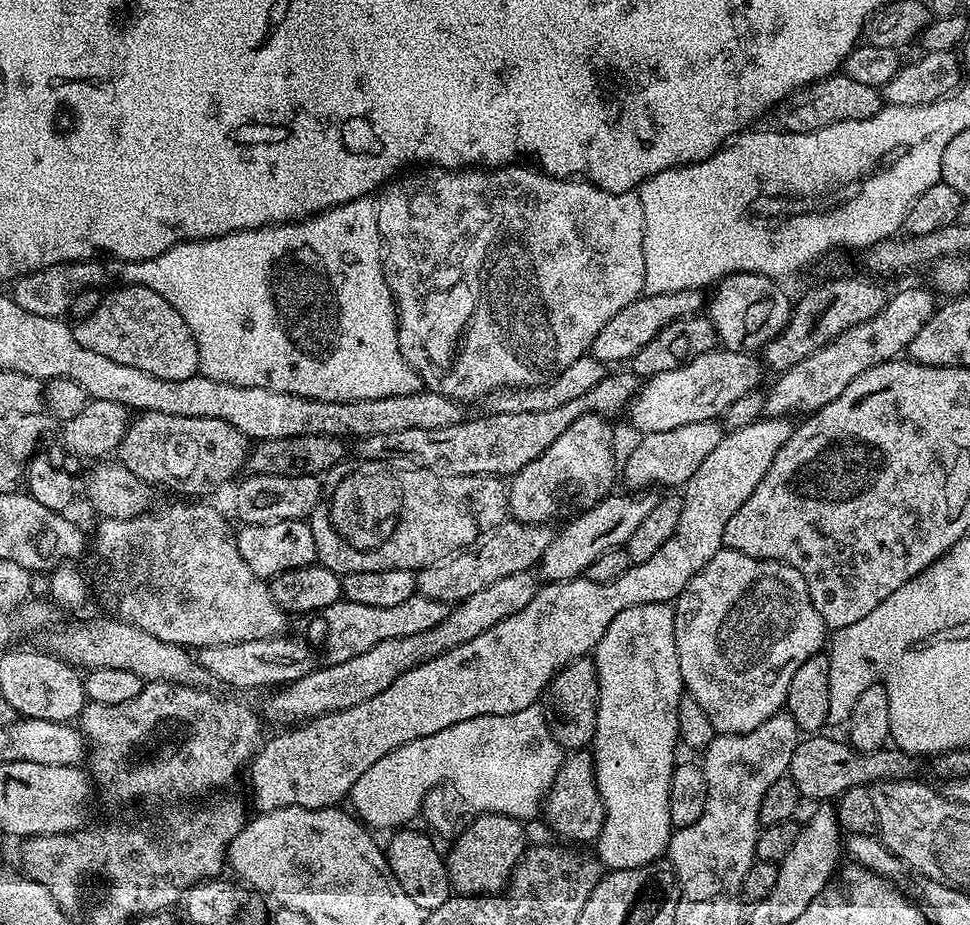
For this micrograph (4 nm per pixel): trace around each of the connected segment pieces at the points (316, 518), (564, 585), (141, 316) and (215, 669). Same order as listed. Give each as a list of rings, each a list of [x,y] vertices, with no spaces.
[[[356,458],[353,461],[353,464],[348,464],[349,462],[336,464],[326,473],[326,479],[322,484],[320,503],[317,504],[310,517],[317,561],[330,569],[331,572],[347,574],[350,572],[381,572],[382,570],[406,570],[407,568],[419,570],[421,568],[430,568],[444,563],[445,560],[452,559],[458,552],[471,549],[477,541],[495,533],[509,519],[508,489],[501,477],[445,476],[442,472],[431,472],[425,468],[401,466],[399,463],[385,462],[384,460],[361,460]]]
[[[761,418],[750,426],[729,431],[724,440],[718,442],[714,450],[710,450],[702,466],[694,470],[687,484],[683,485],[684,505],[682,518],[678,518],[678,530],[674,530],[666,546],[662,546],[654,558],[648,558],[641,564],[632,564],[608,584],[590,582],[586,578],[545,583],[535,598],[525,608],[518,610],[518,614],[510,614],[510,618],[490,626],[490,630],[478,634],[478,638],[472,638],[470,642],[451,648],[438,658],[406,670],[406,674],[396,678],[386,690],[382,690],[382,694],[374,694],[374,698],[366,698],[366,702],[353,708],[326,712],[315,720],[293,727],[296,729],[290,732],[280,730],[277,736],[269,740],[267,737],[246,769],[255,811],[282,810],[286,806],[330,808],[339,805],[340,799],[343,796],[345,799],[351,793],[354,782],[358,782],[358,778],[362,778],[362,774],[366,774],[366,770],[370,770],[378,758],[386,758],[390,750],[398,750],[398,746],[438,734],[438,730],[446,730],[446,726],[454,726],[470,718],[518,714],[518,710],[526,710],[537,703],[547,693],[548,684],[560,669],[573,660],[587,657],[595,649],[602,634],[606,634],[610,622],[614,622],[622,610],[639,604],[666,604],[684,593],[684,587],[722,551],[726,522],[730,522],[730,518],[738,514],[738,506],[742,506],[746,498],[754,494],[758,482],[762,482],[778,450],[782,450],[793,431],[793,421],[788,418]]]
[[[137,284],[117,287],[117,292],[101,295],[98,302],[98,310],[90,314],[90,318],[75,321],[72,333],[78,338],[78,346],[86,346],[86,350],[94,350],[94,354],[103,354],[110,358],[110,362],[122,362],[122,366],[134,366],[146,374],[154,374],[154,378],[166,378],[167,380],[181,380],[190,378],[200,372],[200,359],[198,358],[198,346],[186,326],[182,322],[182,314],[166,302],[154,290]]]
[[[281,634],[254,642],[206,646],[199,649],[198,659],[213,681],[221,680],[232,688],[275,689],[277,686],[287,686],[314,670],[311,650],[302,641],[288,635]]]

